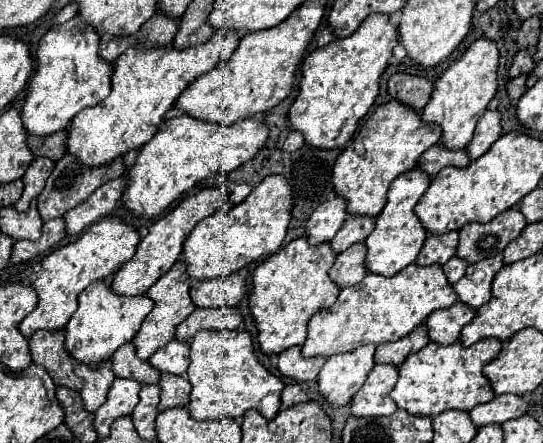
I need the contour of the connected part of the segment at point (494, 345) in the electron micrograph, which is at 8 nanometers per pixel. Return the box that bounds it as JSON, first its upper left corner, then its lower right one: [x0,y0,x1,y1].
[390,338,502,418]

